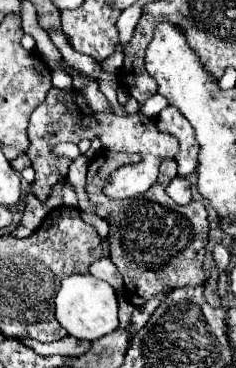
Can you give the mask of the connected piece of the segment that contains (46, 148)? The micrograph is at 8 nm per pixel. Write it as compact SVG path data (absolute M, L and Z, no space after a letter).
M51 89L43 101L43 105L39 105L31 119L29 119L29 127L27 127L27 135L29 135L29 149L27 149L27 157L31 159L31 167L35 169L35 181L31 185L31 191L35 197L39 197L41 201L45 201L51 195L51 189L55 183L59 183L59 179L67 177L71 159L63 157L63 155L55 155L53 149L57 143L79 143L81 139L93 139L98 137L102 143L102 148L106 151L123 151L123 153L139 153L141 155L141 179L137 181L139 185L129 191L129 193L117 193L117 197L131 197L137 191L145 193L157 179L159 173L159 163L163 159L175 159L177 151L179 151L179 143L173 135L163 133L157 129L155 119L135 113L135 115L127 115L127 117L119 117L114 113L95 113L87 107L85 95L81 91L75 89Z

